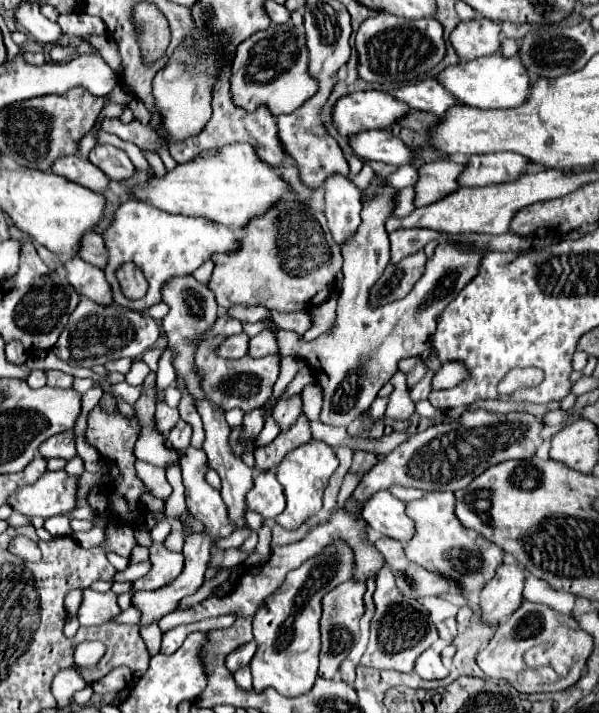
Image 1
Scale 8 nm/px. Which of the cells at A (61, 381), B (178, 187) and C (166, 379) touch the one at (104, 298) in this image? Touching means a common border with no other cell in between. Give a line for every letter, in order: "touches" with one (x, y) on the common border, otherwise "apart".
A: apart
B: apart
C: apart

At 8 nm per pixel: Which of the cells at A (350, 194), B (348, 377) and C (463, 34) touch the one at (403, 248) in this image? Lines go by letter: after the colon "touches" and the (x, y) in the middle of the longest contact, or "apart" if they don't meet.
A: apart
B: touches (390, 248)
C: apart

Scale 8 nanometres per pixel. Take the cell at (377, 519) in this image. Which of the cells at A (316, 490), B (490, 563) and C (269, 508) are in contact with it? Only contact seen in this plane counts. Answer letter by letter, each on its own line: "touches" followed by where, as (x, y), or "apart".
A: apart
B: touches (412, 520)
C: apart

